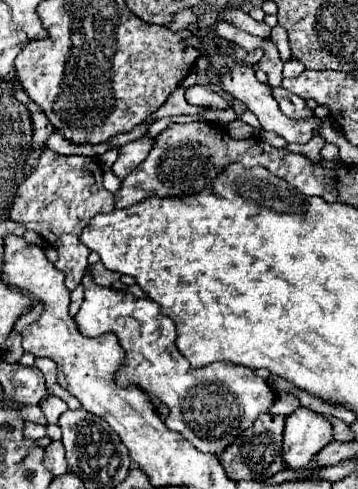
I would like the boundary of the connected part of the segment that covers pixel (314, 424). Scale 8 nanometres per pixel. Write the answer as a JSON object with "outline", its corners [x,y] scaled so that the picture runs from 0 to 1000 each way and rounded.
{"outline":[[[841,830],[796,855],[791,937],[818,961],[852,957],[863,941],[925,900],[930,871],[913,855]]]}

